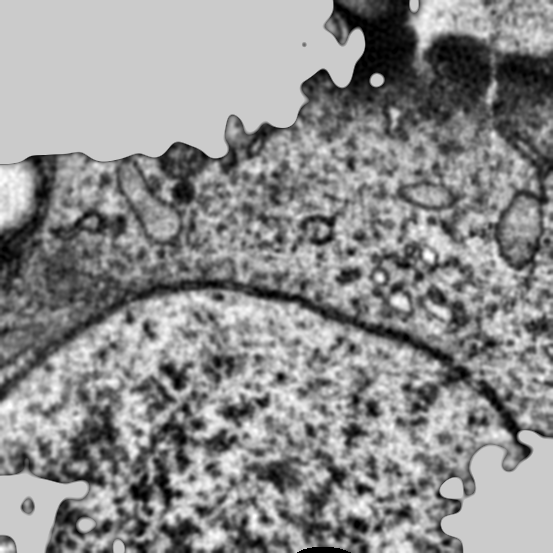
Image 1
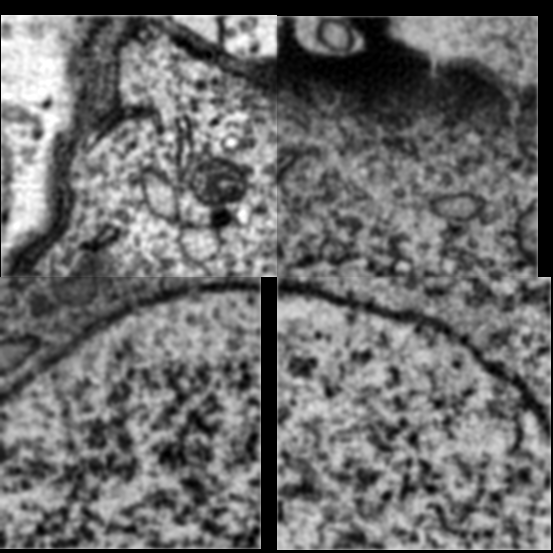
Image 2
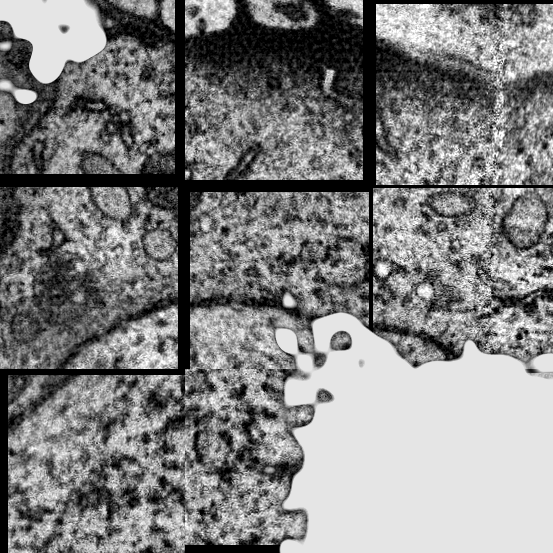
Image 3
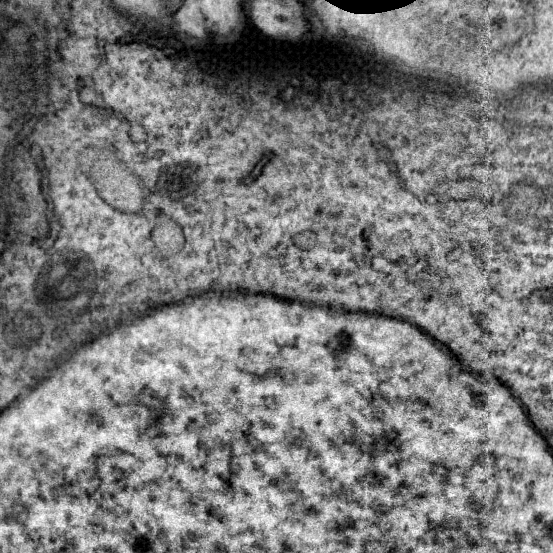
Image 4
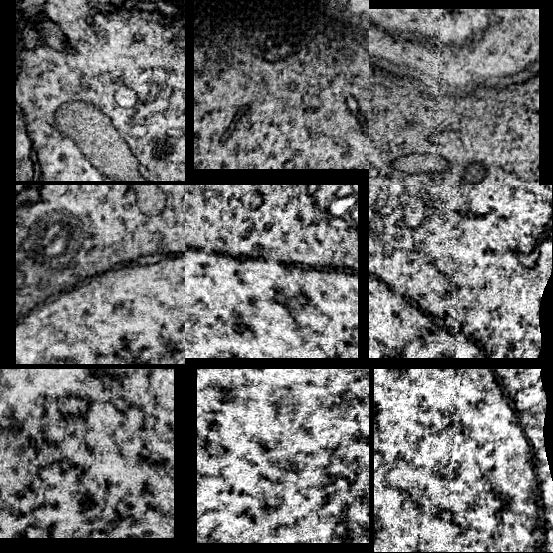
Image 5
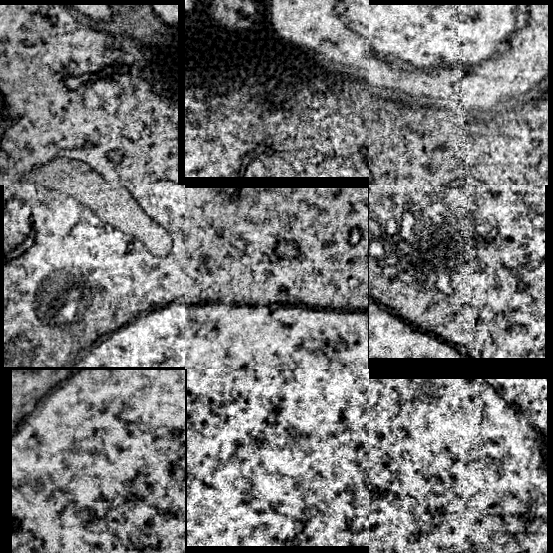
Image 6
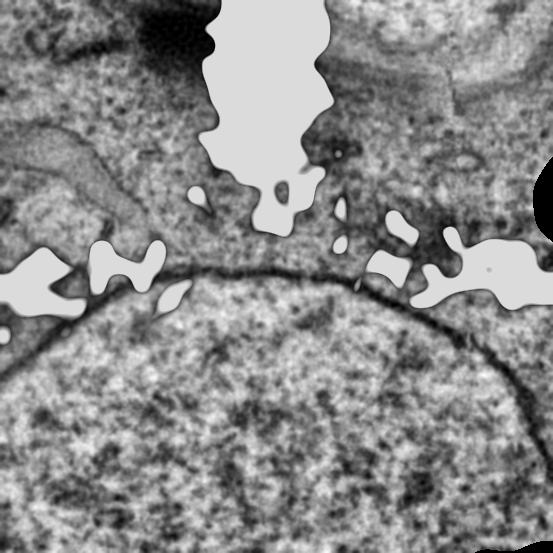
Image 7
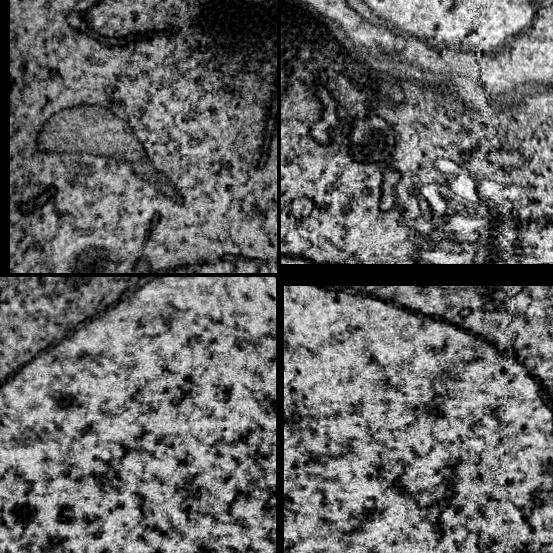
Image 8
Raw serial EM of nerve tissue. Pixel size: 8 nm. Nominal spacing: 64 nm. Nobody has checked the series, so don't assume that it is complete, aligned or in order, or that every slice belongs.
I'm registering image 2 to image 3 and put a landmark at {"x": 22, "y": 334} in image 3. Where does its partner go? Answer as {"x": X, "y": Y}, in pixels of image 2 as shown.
{"x": 34, "y": 310}

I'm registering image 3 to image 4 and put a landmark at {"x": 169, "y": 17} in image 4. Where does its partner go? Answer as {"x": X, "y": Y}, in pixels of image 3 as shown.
{"x": 157, "y": 4}

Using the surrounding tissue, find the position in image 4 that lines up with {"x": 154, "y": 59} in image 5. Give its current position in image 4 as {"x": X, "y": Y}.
{"x": 165, "y": 94}

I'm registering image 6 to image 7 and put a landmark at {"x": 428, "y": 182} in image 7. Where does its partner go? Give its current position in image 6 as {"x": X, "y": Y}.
{"x": 436, "y": 195}

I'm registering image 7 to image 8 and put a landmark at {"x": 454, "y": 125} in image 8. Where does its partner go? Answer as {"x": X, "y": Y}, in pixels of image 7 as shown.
{"x": 418, "y": 133}

